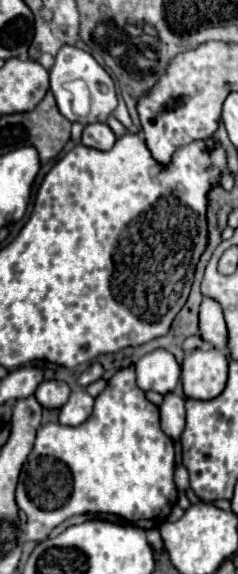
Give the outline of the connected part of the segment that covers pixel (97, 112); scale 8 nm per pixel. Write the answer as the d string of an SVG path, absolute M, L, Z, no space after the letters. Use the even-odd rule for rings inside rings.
M62 46L58 56L56 56L56 62L54 66L50 68L50 90L52 94L56 96L56 102L58 102L58 108L60 108L60 114L66 116L70 122L80 122L80 124L92 124L92 122L106 122L108 116L114 112L114 108L118 106L118 100L116 100L116 92L114 92L114 82L112 78L108 76L108 72L92 58L92 54L80 50L80 48L74 48L74 46ZM72 80L82 80L88 84L88 90L90 90L90 98L92 98L92 106L90 106L90 112L86 118L80 118L72 112L70 108L70 100L66 100L64 96L64 84L72 82Z

